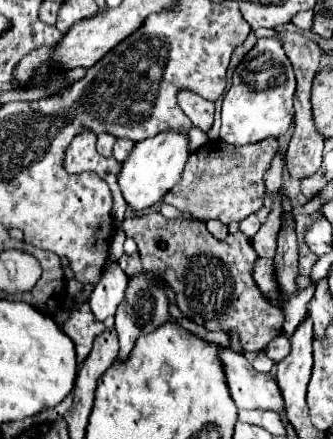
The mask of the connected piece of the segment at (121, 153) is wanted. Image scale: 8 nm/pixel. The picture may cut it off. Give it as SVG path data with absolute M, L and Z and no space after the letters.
M117 140L115 148L113 148L113 156L115 156L119 162L123 162L123 160L131 154L133 146L135 146L135 144L133 144L131 140Z

